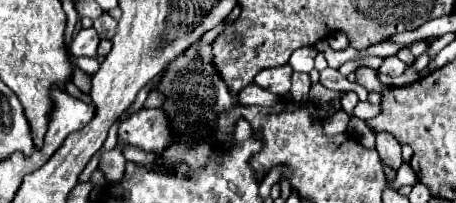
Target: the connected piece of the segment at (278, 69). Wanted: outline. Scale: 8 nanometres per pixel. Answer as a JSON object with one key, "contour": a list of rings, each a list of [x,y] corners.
{"contour":[[[286,64],[286,66],[274,66],[262,70],[254,78],[254,82],[278,96],[286,96],[290,94],[290,76],[292,76],[292,68]]]}

